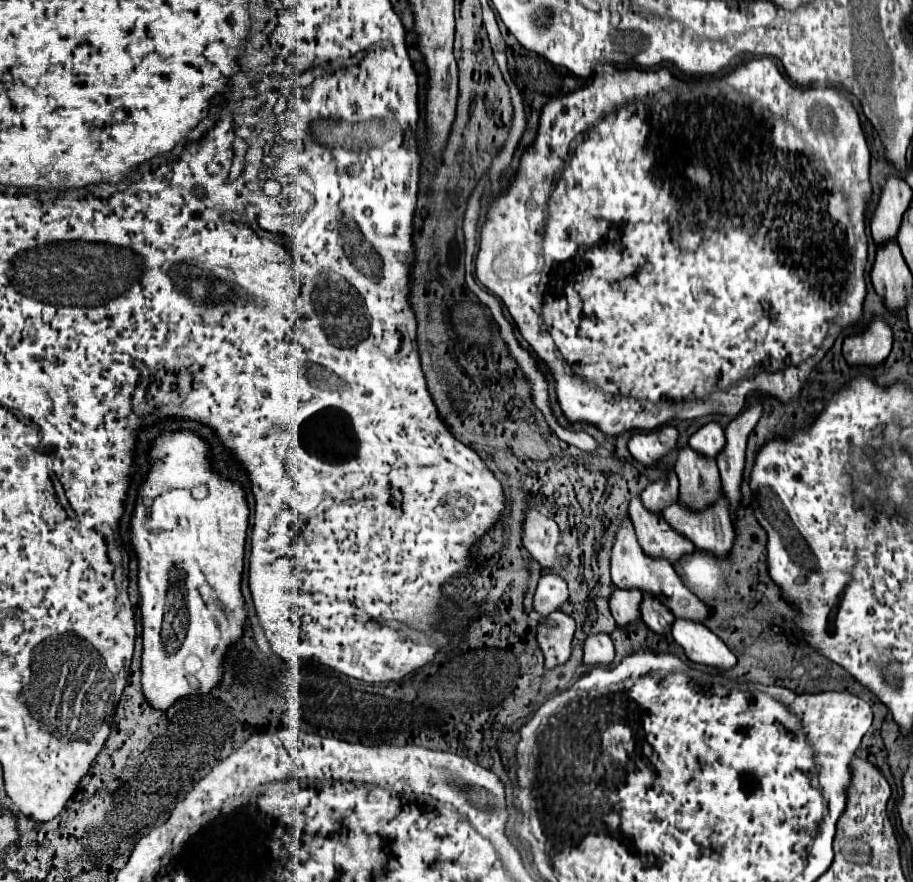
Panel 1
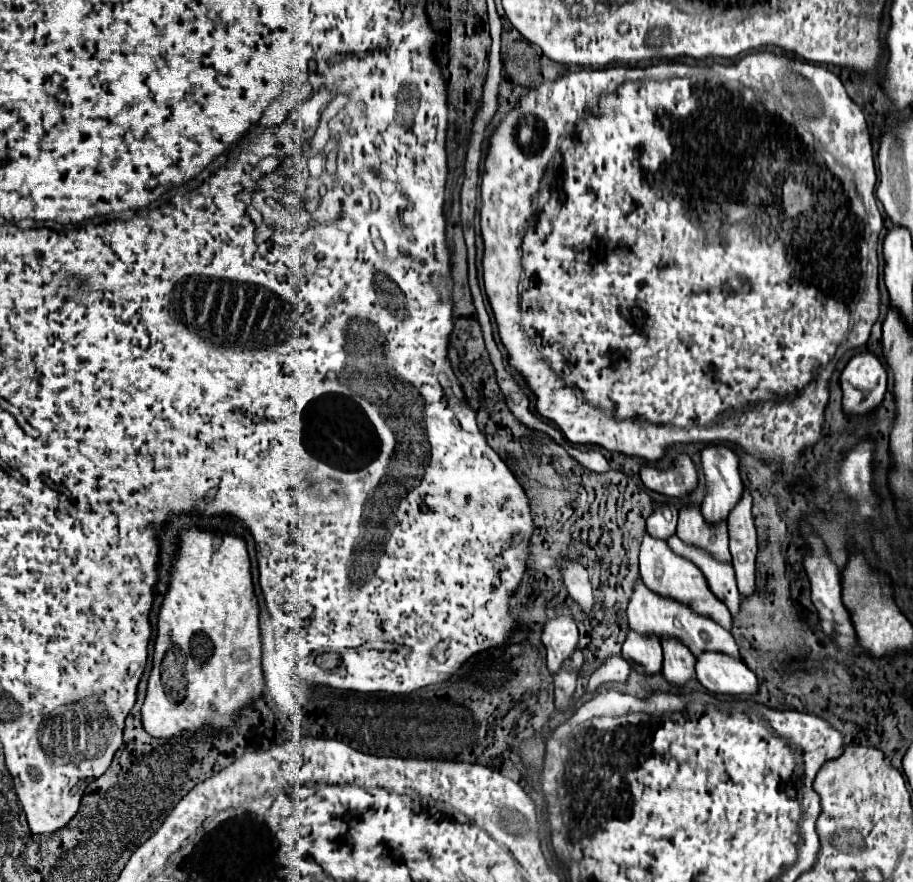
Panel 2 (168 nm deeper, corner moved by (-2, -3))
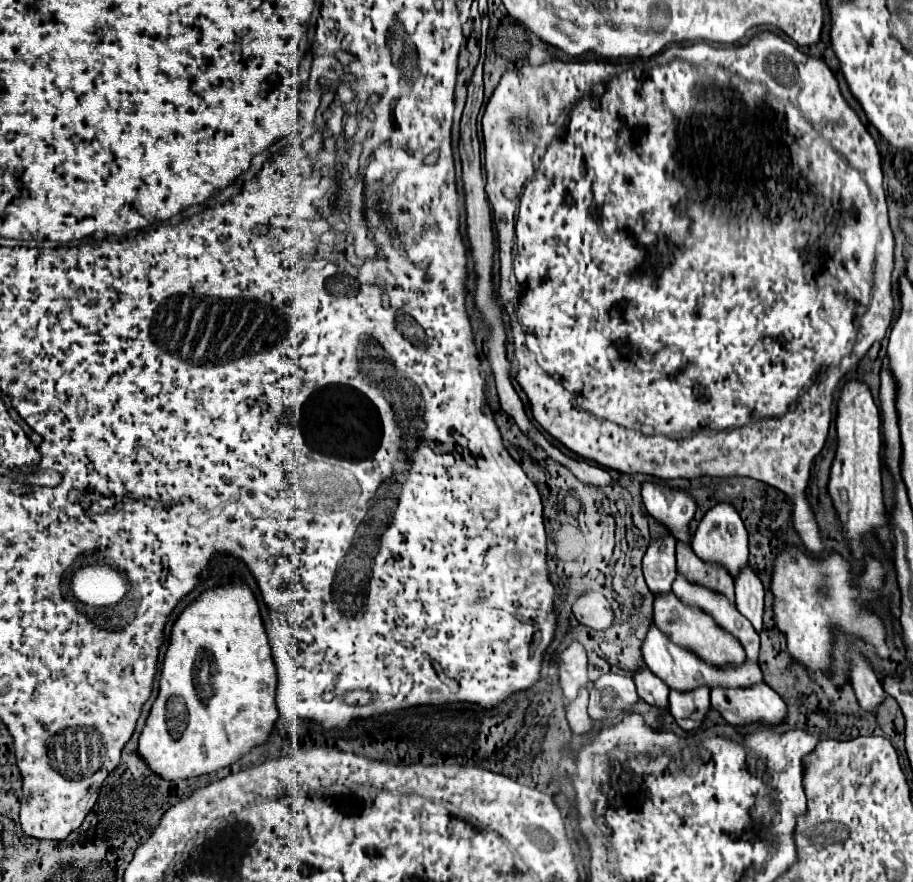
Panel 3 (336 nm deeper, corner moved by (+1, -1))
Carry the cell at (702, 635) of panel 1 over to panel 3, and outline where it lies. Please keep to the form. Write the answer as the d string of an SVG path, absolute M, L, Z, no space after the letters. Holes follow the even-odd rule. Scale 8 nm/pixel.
M766 684L740 690L714 688L710 696L712 708L716 708L732 726L776 726L786 718L788 712L784 700Z

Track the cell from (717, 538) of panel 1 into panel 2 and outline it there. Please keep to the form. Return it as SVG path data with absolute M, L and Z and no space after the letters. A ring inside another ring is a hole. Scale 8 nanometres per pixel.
M673 534L667 544L677 552L683 554L683 558L691 558L691 562L695 562L703 574L707 574L707 582L711 586L711 590L715 590L715 596L727 604L727 608L731 610L731 614L735 614L739 610L739 602L741 602L741 594L737 590L737 580L735 580L735 570L729 562L721 562L717 560L713 554L709 554L703 548L695 548L691 544L685 544L677 534Z

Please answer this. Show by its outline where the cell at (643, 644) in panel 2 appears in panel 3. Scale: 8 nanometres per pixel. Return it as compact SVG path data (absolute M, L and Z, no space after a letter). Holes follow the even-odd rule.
M642 668L640 672L636 672L634 682L636 682L638 696L644 702L648 702L650 706L668 710L668 694L670 694L670 688L658 676L652 676L652 672L648 672L648 668Z

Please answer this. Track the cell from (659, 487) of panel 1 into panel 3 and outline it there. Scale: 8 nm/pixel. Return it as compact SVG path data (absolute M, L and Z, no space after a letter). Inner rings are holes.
M664 536L648 546L642 562L644 578L654 596L672 592L672 582L676 580L676 540Z

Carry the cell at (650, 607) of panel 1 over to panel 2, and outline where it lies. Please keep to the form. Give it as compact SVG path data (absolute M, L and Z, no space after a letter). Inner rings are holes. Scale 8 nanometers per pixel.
M663 638L663 676L673 684L685 684L695 676L695 656L679 638Z

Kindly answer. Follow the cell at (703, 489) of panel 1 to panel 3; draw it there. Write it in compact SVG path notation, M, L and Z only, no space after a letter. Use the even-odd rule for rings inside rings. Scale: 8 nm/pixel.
M688 544L676 546L676 558L678 572L684 574L686 580L690 580L692 584L702 584L714 592L720 592L722 596L728 598L730 604L734 604L734 582L720 564L704 564L698 556L694 556Z

